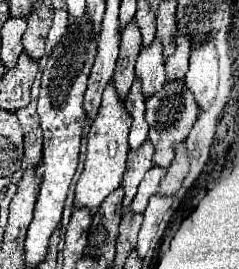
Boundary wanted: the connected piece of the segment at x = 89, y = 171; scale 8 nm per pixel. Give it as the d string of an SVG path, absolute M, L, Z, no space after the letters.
M110 82L102 94L102 104L98 108L98 116L88 132L88 152L86 152L84 170L82 170L78 184L76 184L74 208L86 208L94 214L100 208L102 200L120 186L122 174L126 170L130 122L132 122L132 118L128 118L128 112L124 110L122 100L116 98L116 90Z

